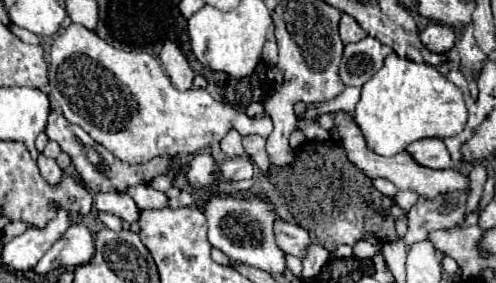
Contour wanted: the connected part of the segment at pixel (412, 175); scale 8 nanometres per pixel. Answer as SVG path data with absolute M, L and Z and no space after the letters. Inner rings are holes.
M336 111L332 113L332 119L334 119L334 127L328 131L334 139L338 139L338 143L342 145L342 149L346 151L348 159L370 179L378 179L378 177L384 177L388 181L392 181L398 189L408 189L408 191L414 191L418 193L418 197L424 197L424 199L434 199L438 195L444 195L444 193L452 193L452 191L466 191L470 193L470 179L466 175L462 175L460 171L452 171L452 169L430 169L430 167L422 167L414 161L414 157L408 153L408 151L402 151L394 157L382 157L374 151L368 149L366 145L366 139L360 131L360 127L356 125L356 121L352 119L350 113L346 111Z

